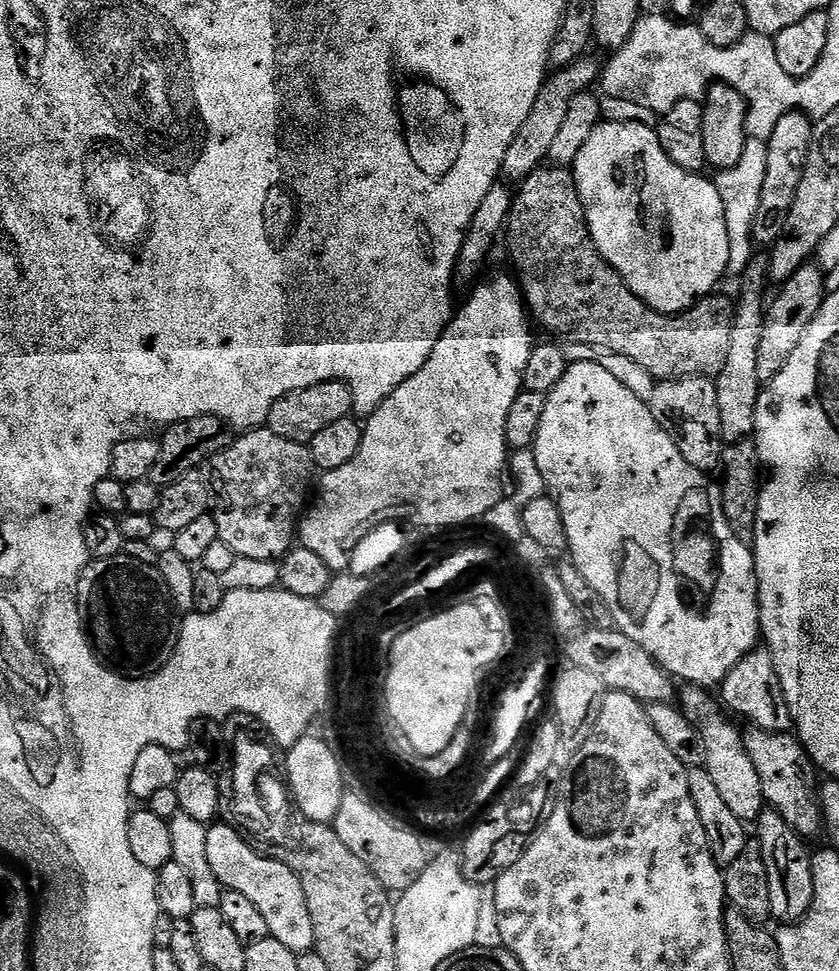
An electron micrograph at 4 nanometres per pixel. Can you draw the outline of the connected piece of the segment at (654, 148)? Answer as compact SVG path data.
M628 118L623 123L602 122L594 130L594 134L590 134L590 139L587 140L586 146L582 146L574 165L576 189L584 207L592 241L605 262L621 276L626 282L626 286L630 286L632 293L638 298L642 298L642 302L646 302L654 311L662 312L665 316L675 316L687 312L705 296L713 295L717 291L716 283L728 272L730 234L726 230L726 210L722 202L722 194L711 179L707 180L707 175L687 172L682 166L675 164L662 146L659 131L655 127L647 128L644 124L635 124L632 120L632 118Z

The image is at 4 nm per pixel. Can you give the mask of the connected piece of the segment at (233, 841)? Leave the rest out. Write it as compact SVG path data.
M216 822L207 829L206 859L224 890L238 890L238 894L250 898L254 906L266 917L269 937L294 953L311 952L314 948L314 926L310 922L310 910L306 906L306 894L302 882L282 862L270 859L252 847L239 831L228 824Z

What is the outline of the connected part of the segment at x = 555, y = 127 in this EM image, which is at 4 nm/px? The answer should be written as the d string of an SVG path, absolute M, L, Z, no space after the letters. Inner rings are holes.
M588 59L575 60L569 68L555 71L545 83L544 89L540 91L534 102L534 110L530 110L530 118L522 122L522 130L518 130L510 150L506 150L502 169L505 177L508 175L510 179L516 180L515 182L523 182L530 174L534 174L534 170L545 167L550 154L550 146L554 146L562 121L566 119L566 114L570 110L570 102L574 102L578 94L589 91L595 80L597 83L601 79L601 61Z

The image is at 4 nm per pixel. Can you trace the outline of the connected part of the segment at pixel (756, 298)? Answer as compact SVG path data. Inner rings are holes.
M766 250L755 251L744 267L738 280L740 298L736 300L733 313L729 357L726 358L726 366L715 379L722 434L725 443L730 446L746 436L751 437L756 430L757 404L762 391L762 381L758 374L758 349L765 330L766 286L770 284L771 268L772 255Z

